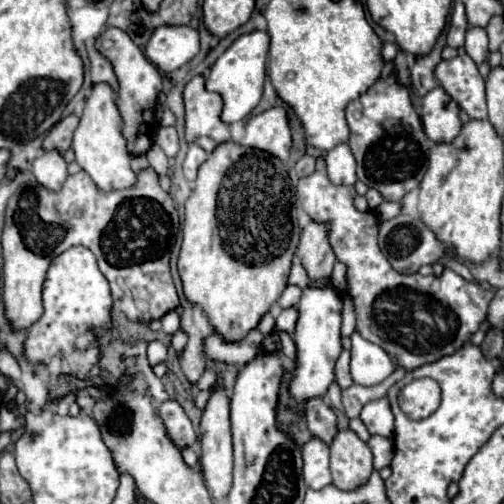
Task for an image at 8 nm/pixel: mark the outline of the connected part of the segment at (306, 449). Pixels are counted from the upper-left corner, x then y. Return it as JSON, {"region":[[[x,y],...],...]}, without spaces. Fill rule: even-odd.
{"region":[[[315,437],[303,445],[303,479],[311,489],[323,489],[331,483],[329,447]]]}

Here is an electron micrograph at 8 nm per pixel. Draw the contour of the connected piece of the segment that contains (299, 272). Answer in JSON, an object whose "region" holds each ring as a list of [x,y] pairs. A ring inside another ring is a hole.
{"region":[[[294,257],[293,259],[287,284],[297,285],[301,287],[301,289],[305,289],[307,286],[311,284],[311,281],[307,277],[305,269],[301,265],[301,262],[297,257]]]}

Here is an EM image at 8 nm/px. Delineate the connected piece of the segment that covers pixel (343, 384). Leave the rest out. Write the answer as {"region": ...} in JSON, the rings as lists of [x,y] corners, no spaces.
{"region":[[[343,351],[341,357],[337,359],[337,365],[335,365],[335,381],[339,383],[341,389],[347,389],[353,385],[353,379],[349,375],[349,351]]]}

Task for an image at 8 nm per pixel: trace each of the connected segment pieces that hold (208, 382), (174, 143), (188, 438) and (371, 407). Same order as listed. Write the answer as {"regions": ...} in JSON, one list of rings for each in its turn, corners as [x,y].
{"regions":[[[[205,369],[203,375],[201,375],[199,381],[197,381],[197,387],[199,387],[199,389],[211,389],[217,381],[219,381],[217,371],[215,371],[215,369]]],[[[159,127],[155,135],[155,143],[165,151],[169,159],[173,159],[179,151],[179,139],[177,139],[175,127]]],[[[165,401],[161,403],[161,413],[159,413],[167,437],[175,443],[175,447],[181,451],[185,447],[195,447],[197,445],[197,435],[193,431],[193,425],[189,417],[185,415],[183,407],[177,401]]],[[[387,397],[379,399],[379,401],[371,401],[363,407],[361,411],[361,421],[365,423],[367,431],[371,435],[385,435],[391,437],[393,435],[393,413],[389,407]]]]}

